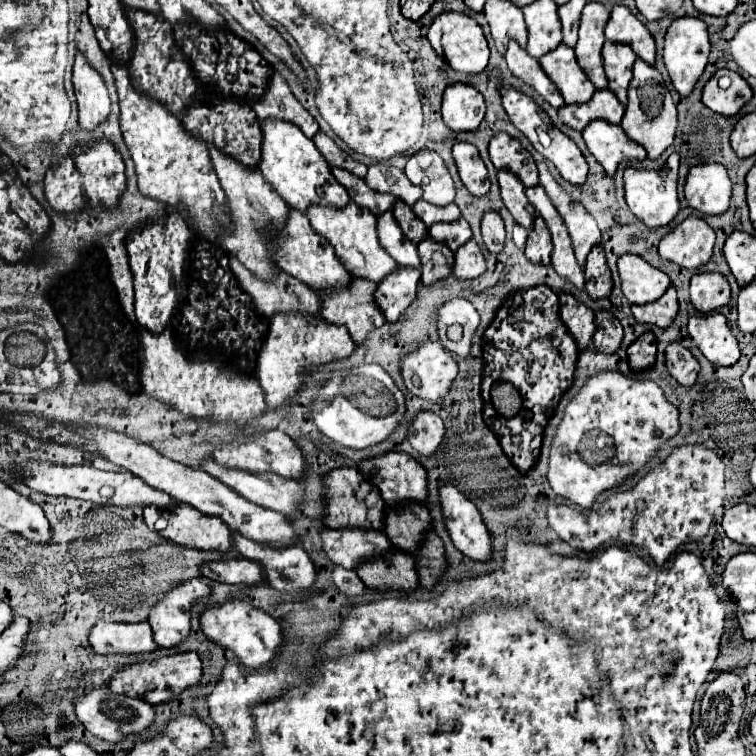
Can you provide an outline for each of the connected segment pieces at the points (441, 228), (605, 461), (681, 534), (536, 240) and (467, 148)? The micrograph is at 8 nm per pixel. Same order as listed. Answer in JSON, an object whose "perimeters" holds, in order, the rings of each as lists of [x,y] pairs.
{"perimeters":[[[[464,218],[448,224],[432,224],[428,228],[428,234],[432,240],[448,246],[452,252],[456,252],[462,244],[466,244],[472,238],[472,230]]],[[[612,370],[600,372],[566,406],[550,450],[548,482],[558,496],[582,508],[592,508],[602,492],[622,486],[678,432],[678,408],[664,398],[658,384],[626,378]]],[[[702,446],[676,448],[658,468],[642,478],[630,492],[612,494],[598,510],[576,512],[570,506],[548,506],[548,522],[556,534],[576,550],[596,552],[602,544],[634,544],[664,566],[684,542],[708,534],[714,510],[724,502],[724,464],[714,450]]],[[[538,216],[534,222],[534,228],[530,230],[528,242],[526,242],[526,258],[534,264],[550,264],[550,254],[552,254],[552,240],[550,232],[546,230],[544,220]]],[[[460,142],[460,144],[454,146],[452,156],[456,160],[460,180],[464,182],[468,192],[478,196],[478,198],[486,196],[488,190],[490,190],[490,180],[488,180],[486,166],[484,166],[476,146],[472,146],[468,142]]]]}

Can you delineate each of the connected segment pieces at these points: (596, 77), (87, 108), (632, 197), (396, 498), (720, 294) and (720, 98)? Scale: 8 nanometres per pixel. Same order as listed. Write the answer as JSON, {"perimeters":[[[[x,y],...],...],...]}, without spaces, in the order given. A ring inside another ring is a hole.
{"perimeters":[[[[596,2],[584,6],[580,16],[580,34],[578,44],[574,48],[576,58],[584,74],[590,78],[596,90],[604,90],[608,80],[602,68],[602,44],[604,44],[604,26],[610,18],[610,12]]],[[[78,52],[74,62],[74,90],[78,98],[78,124],[82,130],[96,130],[110,114],[110,98],[102,76]]],[[[672,154],[662,170],[632,170],[624,172],[624,188],[626,188],[626,204],[636,218],[640,218],[646,226],[658,228],[666,226],[680,210],[678,194],[676,194],[676,180],[678,180],[678,162],[680,156]]],[[[390,452],[374,460],[364,460],[360,472],[378,486],[388,506],[398,502],[426,502],[426,470],[408,454]]],[[[700,272],[690,280],[690,300],[698,312],[714,312],[730,302],[730,286],[722,274]]],[[[726,68],[718,70],[708,80],[708,84],[704,86],[704,96],[702,96],[702,102],[710,110],[714,110],[714,112],[718,112],[722,116],[734,116],[750,100],[752,100],[752,88],[748,86],[748,82],[742,76],[738,76],[736,72],[726,70]],[[720,76],[730,76],[732,78],[732,84],[730,84],[728,90],[722,90],[718,86]]]]}

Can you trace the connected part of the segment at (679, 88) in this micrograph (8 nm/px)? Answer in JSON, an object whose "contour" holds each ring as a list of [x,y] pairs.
{"contour":[[[676,18],[668,32],[666,32],[666,40],[664,40],[664,64],[666,70],[670,74],[670,80],[676,88],[676,92],[686,98],[692,94],[698,78],[702,76],[706,62],[708,62],[708,54],[710,54],[710,40],[708,40],[708,30],[706,24],[700,18]]]}

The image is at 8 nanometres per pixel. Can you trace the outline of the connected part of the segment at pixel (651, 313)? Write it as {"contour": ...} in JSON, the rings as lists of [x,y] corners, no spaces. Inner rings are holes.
{"contour":[[[670,286],[664,292],[664,296],[652,304],[632,306],[632,314],[640,324],[654,324],[658,328],[668,328],[678,314],[678,300],[676,300],[674,286]]]}

